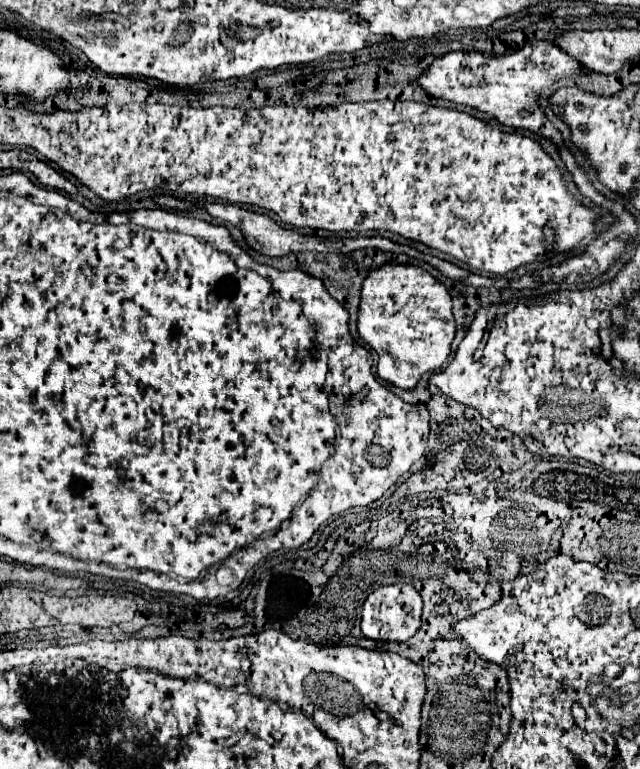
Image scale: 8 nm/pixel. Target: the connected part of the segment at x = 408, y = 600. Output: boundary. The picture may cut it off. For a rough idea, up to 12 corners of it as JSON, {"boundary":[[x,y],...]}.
{"boundary":[[408,583],[364,601],[362,633],[408,641],[422,625],[422,597]]}

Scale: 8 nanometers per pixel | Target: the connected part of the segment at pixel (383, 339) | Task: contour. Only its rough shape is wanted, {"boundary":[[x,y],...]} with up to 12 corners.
{"boundary":[[418,265],[362,285],[358,333],[378,377],[414,389],[456,333],[450,293]]}

